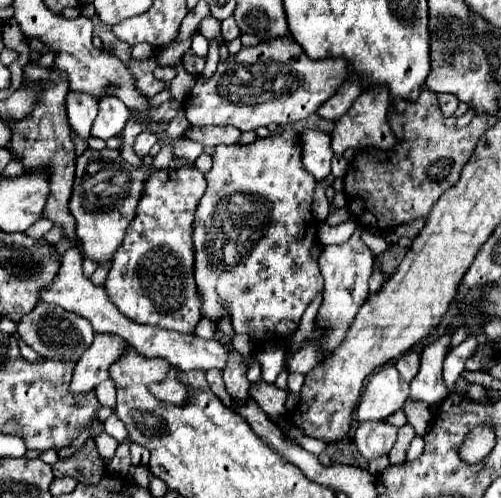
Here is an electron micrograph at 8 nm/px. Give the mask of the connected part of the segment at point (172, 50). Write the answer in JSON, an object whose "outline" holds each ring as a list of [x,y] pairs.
{"outline":[[[192,37],[184,42],[173,42],[167,46],[167,48],[158,53],[158,55],[162,55],[157,57],[159,66],[174,66],[176,63],[178,63],[182,55],[188,51],[191,46],[191,42]]]}

